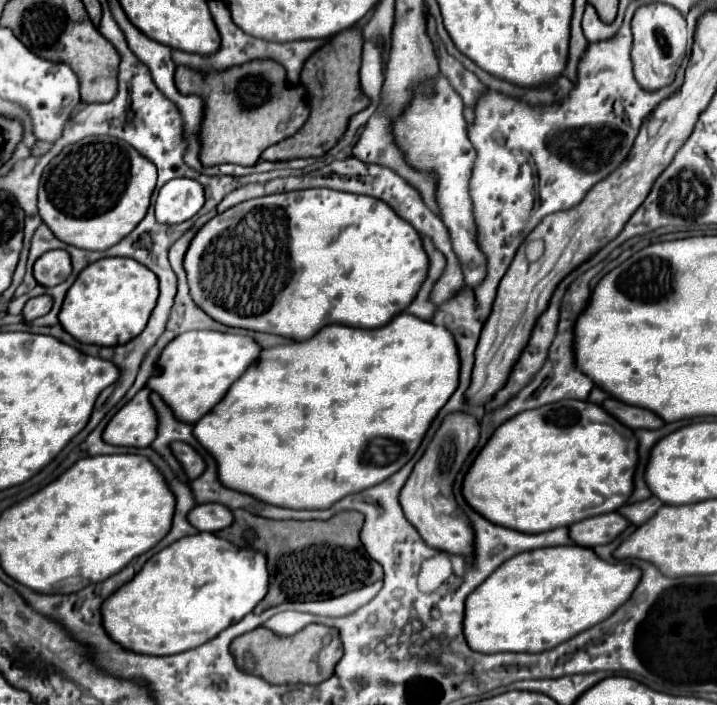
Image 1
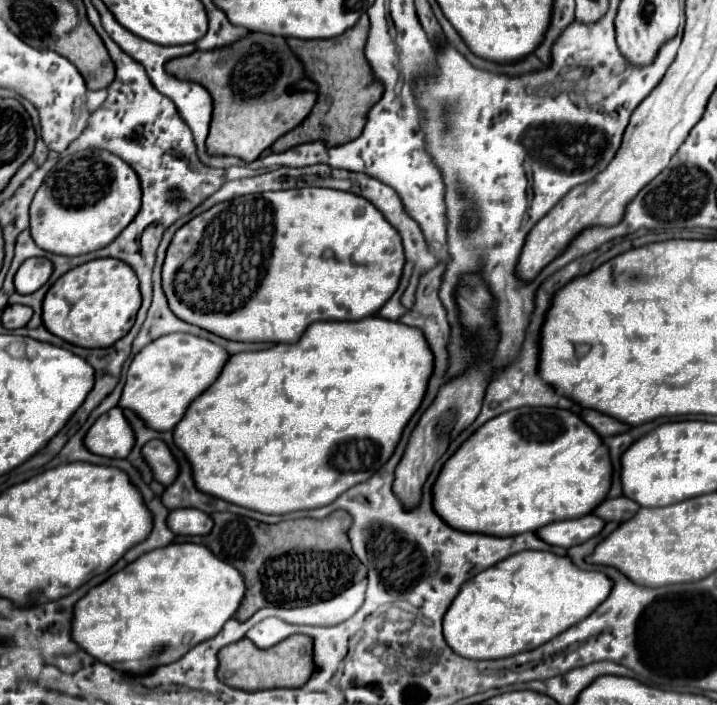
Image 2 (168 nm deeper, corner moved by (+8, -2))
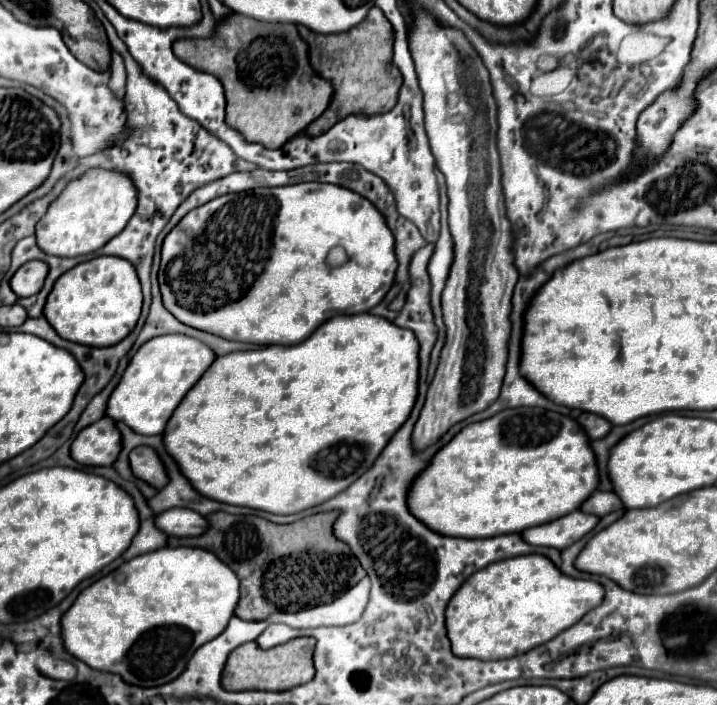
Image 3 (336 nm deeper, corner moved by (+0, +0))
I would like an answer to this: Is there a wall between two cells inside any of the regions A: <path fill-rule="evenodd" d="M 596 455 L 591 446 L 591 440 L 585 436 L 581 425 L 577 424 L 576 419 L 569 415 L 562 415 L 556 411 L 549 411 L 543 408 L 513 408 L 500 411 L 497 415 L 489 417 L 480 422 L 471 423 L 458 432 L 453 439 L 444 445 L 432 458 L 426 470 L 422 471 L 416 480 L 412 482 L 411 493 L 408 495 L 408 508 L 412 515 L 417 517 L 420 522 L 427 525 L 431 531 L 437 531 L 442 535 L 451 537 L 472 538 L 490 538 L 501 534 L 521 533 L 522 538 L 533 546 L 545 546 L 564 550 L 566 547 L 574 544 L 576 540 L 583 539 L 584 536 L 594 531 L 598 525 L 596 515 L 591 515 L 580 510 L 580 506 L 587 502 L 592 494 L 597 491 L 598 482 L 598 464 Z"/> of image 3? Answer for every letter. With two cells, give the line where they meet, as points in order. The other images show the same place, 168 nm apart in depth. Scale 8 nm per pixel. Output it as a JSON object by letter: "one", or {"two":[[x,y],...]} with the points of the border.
{"A":{"two":[[579,510],[576,509],[548,522],[530,526],[520,532]]}}

